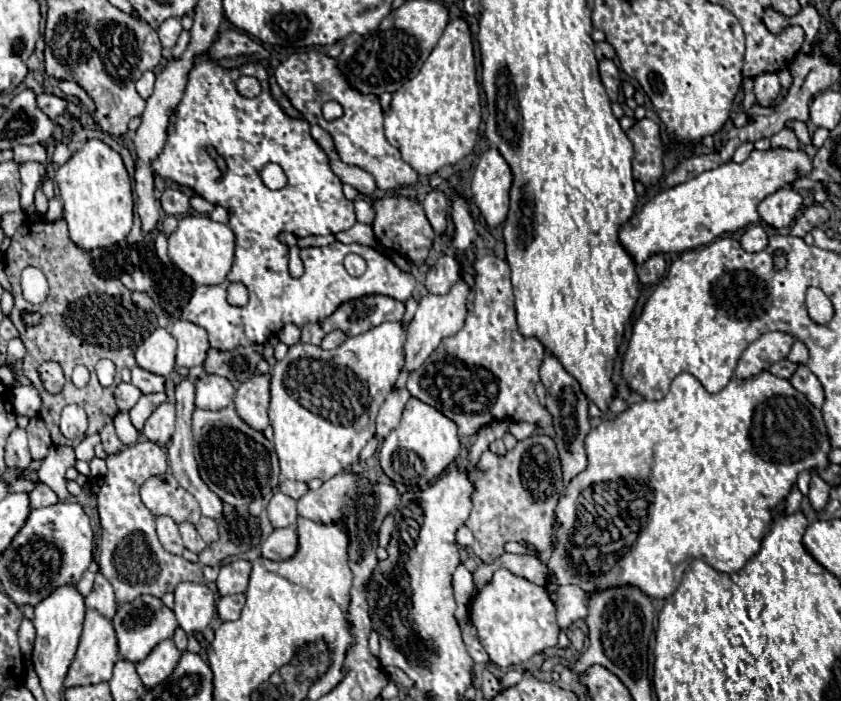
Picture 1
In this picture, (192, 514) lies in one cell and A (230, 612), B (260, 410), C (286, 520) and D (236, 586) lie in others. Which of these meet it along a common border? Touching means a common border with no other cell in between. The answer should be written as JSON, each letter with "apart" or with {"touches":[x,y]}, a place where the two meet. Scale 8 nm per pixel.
{"A":"apart","B":"apart","C":"apart","D":"apart"}

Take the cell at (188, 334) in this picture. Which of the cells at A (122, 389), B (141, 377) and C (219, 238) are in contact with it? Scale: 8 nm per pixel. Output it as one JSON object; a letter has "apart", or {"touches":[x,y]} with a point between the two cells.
{"A":"apart","B":"apart","C":"apart"}

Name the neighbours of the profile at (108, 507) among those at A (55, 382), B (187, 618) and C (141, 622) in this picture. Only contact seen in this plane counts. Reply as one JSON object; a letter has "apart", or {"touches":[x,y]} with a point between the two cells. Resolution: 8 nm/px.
{"A":"apart","B":{"touches":[186,581]},"C":{"touches":[138,597]}}

